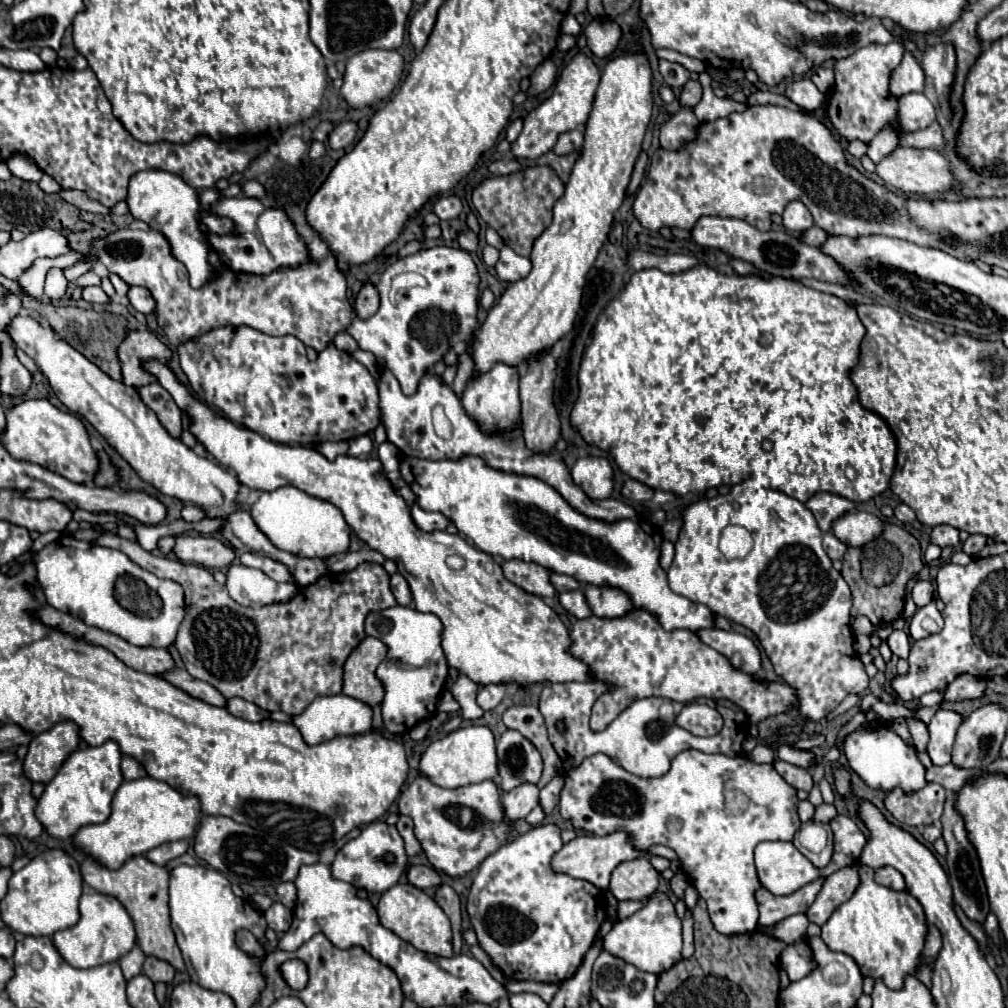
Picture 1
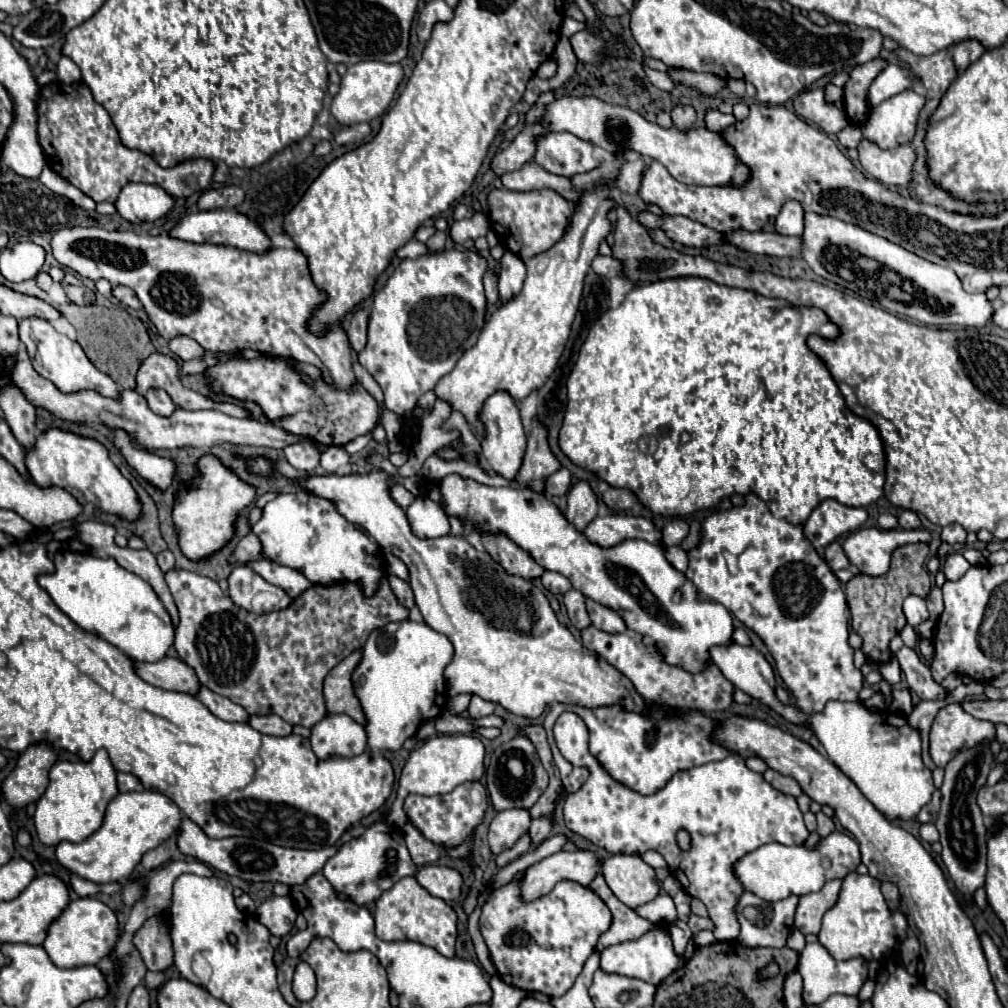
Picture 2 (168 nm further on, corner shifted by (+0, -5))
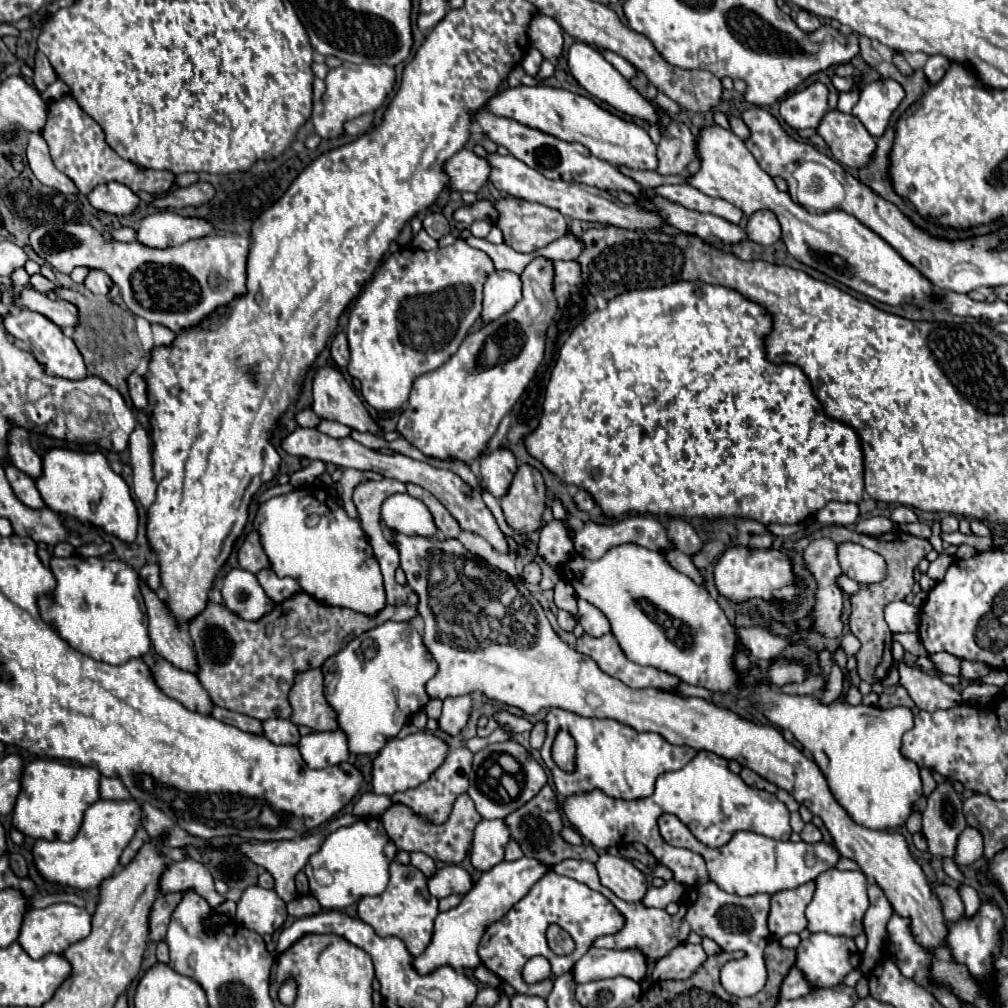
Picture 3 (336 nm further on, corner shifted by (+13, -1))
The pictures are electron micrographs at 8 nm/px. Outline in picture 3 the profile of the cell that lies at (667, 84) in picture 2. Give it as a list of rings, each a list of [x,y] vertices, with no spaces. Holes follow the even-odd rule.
[[[602,49],[600,51],[600,55],[620,73],[620,75],[624,75],[626,79],[632,79],[634,75],[636,75],[636,69],[624,59],[624,57],[620,57],[620,55],[616,55],[616,53],[612,53],[612,51],[608,51],[608,49]]]

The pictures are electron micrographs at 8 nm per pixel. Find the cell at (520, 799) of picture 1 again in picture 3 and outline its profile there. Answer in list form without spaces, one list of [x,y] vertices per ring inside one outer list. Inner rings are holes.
[[[484,819],[476,825],[474,843],[470,851],[472,867],[480,873],[492,869],[504,859],[504,849],[508,845],[508,827],[502,819]]]

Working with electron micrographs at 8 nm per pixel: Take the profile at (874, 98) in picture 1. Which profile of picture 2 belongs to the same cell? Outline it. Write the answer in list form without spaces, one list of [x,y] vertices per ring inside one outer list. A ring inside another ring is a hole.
[[[881,57],[871,59],[869,63],[857,65],[851,71],[849,81],[843,87],[843,103],[845,103],[845,117],[849,119],[849,123],[861,127],[863,123],[867,123],[871,107],[867,101],[869,95],[869,83],[873,83],[873,79],[887,67],[887,61],[883,61]]]

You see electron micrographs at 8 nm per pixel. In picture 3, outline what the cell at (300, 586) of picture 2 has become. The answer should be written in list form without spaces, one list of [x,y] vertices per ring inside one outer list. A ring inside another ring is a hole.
[[[262,569],[256,577],[258,577],[262,589],[266,591],[266,595],[268,595],[274,603],[282,603],[284,599],[290,599],[292,595],[296,595],[296,593],[300,591],[298,583],[296,583],[292,577],[280,579],[272,569]]]

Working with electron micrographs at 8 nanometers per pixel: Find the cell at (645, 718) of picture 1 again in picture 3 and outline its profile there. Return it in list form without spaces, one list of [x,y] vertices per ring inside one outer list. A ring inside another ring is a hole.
[[[552,709],[546,715],[548,737],[540,749],[546,767],[552,771],[554,785],[560,795],[582,795],[594,789],[604,791],[612,799],[642,799],[652,795],[658,775],[676,771],[684,767],[696,751],[690,747],[670,745],[662,735],[656,733],[638,733],[628,725],[622,725],[614,719],[588,719],[564,709]],[[558,731],[568,731],[576,743],[574,771],[562,771],[552,761],[552,743]]]

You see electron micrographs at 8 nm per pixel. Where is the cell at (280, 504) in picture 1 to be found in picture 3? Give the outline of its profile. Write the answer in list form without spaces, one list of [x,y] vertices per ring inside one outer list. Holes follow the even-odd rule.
[[[302,487],[288,495],[272,497],[260,505],[254,519],[254,529],[260,533],[262,547],[270,559],[274,573],[280,577],[296,579],[302,591],[308,591],[308,595],[320,599],[320,603],[328,603],[330,607],[348,607],[352,611],[360,611],[362,615],[376,615],[376,611],[382,611],[386,607],[382,573],[372,545],[368,543],[368,537],[362,531],[360,523],[356,519],[350,519],[342,503],[332,495],[326,495],[324,501],[318,501],[316,495],[312,495],[312,489]]]

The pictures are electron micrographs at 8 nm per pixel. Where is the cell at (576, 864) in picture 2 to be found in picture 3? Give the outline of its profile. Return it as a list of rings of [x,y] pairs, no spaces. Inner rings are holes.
[[[522,857],[512,863],[502,861],[496,867],[492,867],[490,871],[482,873],[478,883],[474,885],[474,889],[462,897],[460,905],[456,905],[454,909],[440,913],[436,917],[432,941],[430,941],[428,949],[420,957],[416,957],[412,963],[412,967],[416,967],[416,971],[418,971],[418,975],[428,975],[444,965],[450,965],[456,971],[468,971],[468,969],[474,969],[476,965],[480,965],[478,943],[484,937],[484,931],[496,919],[502,919],[530,891],[530,887],[540,877],[544,877],[548,871],[550,871],[550,867],[544,867],[534,859]]]

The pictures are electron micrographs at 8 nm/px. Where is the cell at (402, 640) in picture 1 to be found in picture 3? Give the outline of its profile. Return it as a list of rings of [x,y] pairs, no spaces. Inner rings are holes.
[[[386,621],[366,631],[364,635],[350,641],[348,647],[344,647],[340,653],[328,657],[326,663],[322,665],[324,697],[328,699],[332,711],[336,711],[338,729],[344,731],[344,735],[348,735],[350,753],[374,755],[384,747],[386,739],[396,737],[400,729],[410,721],[410,717],[416,711],[424,709],[424,705],[430,701],[424,687],[432,679],[432,675],[436,675],[436,671],[438,671],[436,661],[424,647],[418,631],[410,623],[396,623],[396,621]]]

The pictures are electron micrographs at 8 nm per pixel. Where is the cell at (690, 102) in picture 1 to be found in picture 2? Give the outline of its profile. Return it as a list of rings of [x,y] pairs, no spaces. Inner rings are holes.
[[[679,105],[671,111],[673,123],[679,129],[689,129],[695,123],[695,109],[691,105]]]

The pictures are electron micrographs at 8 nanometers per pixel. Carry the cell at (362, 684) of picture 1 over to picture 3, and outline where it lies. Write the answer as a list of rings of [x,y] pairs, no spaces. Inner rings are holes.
[[[310,669],[300,673],[288,693],[294,725],[306,725],[314,731],[336,731],[336,713],[330,709],[322,695],[322,673],[320,669]]]

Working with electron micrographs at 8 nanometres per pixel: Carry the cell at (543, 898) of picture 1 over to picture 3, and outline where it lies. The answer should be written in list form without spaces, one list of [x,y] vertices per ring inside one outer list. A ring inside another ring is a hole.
[[[548,871],[548,875],[544,875],[530,891],[528,895],[524,895],[500,921],[492,923],[486,929],[486,935],[480,941],[478,947],[478,955],[482,959],[482,963],[496,973],[502,981],[506,981],[508,985],[512,985],[516,989],[516,993],[524,993],[524,995],[538,995],[542,999],[548,997],[548,993],[552,991],[552,983],[556,977],[568,973],[574,963],[592,947],[594,939],[604,937],[604,935],[614,935],[616,931],[620,931],[620,927],[624,927],[624,915],[620,915],[620,911],[616,911],[616,907],[598,891],[592,891],[588,885],[578,883],[570,877],[558,875],[554,871]],[[550,923],[558,923],[564,931],[570,933],[570,937],[576,943],[574,953],[570,955],[556,955],[548,943],[546,943],[546,927]],[[534,955],[542,955],[550,961],[552,967],[552,977],[532,983],[528,985],[522,979],[522,969],[526,965],[526,961]]]

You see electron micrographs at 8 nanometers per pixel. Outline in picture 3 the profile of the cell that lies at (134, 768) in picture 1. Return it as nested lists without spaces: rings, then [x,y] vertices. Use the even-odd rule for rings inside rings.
[[[102,777],[100,779],[100,797],[110,799],[110,801],[124,801],[124,799],[128,799],[128,789],[124,787],[124,783],[120,779]]]

